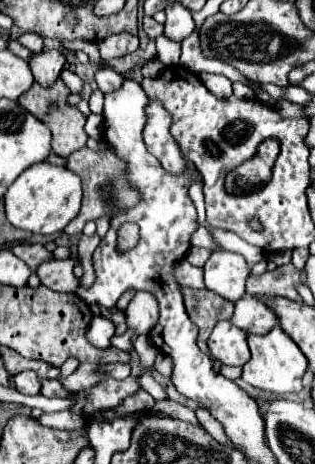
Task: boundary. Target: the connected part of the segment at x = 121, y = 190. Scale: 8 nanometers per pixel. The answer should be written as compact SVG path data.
M101 144L101 150L91 150L85 146L83 150L73 152L67 158L67 168L73 170L83 180L83 206L81 206L81 212L77 214L77 218L73 218L65 228L65 234L69 234L69 236L81 234L83 226L89 220L97 220L101 216L113 218L113 214L117 214L121 210L129 210L129 208L137 206L137 202L141 202L141 194L127 180L125 162L121 158L117 158L117 154L111 150L109 144Z

